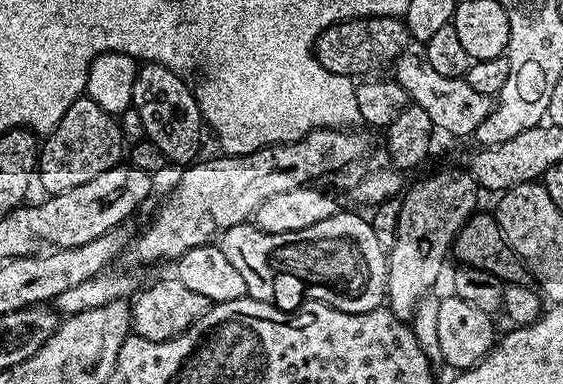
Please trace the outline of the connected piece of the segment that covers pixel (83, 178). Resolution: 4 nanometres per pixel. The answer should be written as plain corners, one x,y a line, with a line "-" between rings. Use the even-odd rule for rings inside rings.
83,95
65,109
63,119
59,119
53,132
44,138
39,149
35,177
39,185
41,181
46,194
71,191
71,187
80,187
95,179
95,175
103,175
103,171
119,164
122,157
123,142
115,117
89,96

